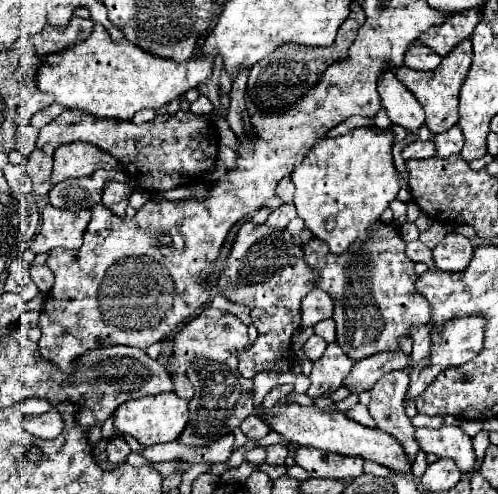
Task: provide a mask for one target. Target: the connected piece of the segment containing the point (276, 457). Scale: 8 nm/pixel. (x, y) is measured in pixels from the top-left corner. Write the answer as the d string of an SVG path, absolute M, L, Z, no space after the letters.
M274 444L274 446L268 446L268 464L272 466L284 466L284 460L288 456L288 450L280 444Z

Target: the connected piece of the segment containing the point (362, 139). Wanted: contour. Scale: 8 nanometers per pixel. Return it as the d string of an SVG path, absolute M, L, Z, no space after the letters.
M356 128L344 136L318 140L308 150L306 158L296 164L296 168L292 172L292 182L296 186L294 206L298 210L298 216L304 220L306 228L312 232L312 236L318 236L320 240L324 240L328 244L330 252L342 254L354 242L368 240L370 226L380 218L380 214L396 198L400 184L398 184L398 178L394 172L394 162L392 162L392 142L394 142L392 132L376 134L370 128Z

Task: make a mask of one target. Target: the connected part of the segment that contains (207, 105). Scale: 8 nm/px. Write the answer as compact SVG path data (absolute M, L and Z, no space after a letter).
M200 96L196 102L192 102L192 106L190 106L190 112L194 112L194 114L198 114L198 116L202 116L202 114L208 114L208 112L212 112L214 110L214 104L206 98L206 96Z

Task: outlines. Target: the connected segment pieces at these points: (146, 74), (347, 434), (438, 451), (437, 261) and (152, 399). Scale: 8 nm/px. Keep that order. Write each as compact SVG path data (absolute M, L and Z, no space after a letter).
M96 24L88 40L68 46L42 62L36 72L36 86L40 92L52 94L54 102L66 106L66 110L76 108L98 118L132 120L136 112L146 108L158 110L190 88L196 88L210 76L210 72L210 60L188 60L184 64L174 64L144 52L128 40L118 44L112 42L104 26Z
M280 398L270 412L260 416L270 424L274 432L280 432L282 436L286 436L288 440L300 446L312 446L312 448L318 448L324 452L336 452L342 456L360 456L364 460L386 466L394 472L412 472L412 464L406 452L402 452L402 446L398 444L398 440L394 440L388 432L382 432L380 428L368 428L350 420L344 412L338 412L332 408L318 408L318 406L308 406L308 408L300 408L298 404L284 406L284 398Z
M458 426L418 428L416 442L428 454L436 454L438 458L452 458L462 474L474 472L478 464L472 448L472 438Z
M450 232L434 250L432 250L432 260L436 270L446 270L446 272L460 272L468 266L472 258L474 246L470 244L468 238L462 234Z
M174 392L130 400L130 404L120 404L114 412L114 428L122 434L136 438L142 446L176 440L182 434L186 422L188 422L188 402L184 398L178 398Z

